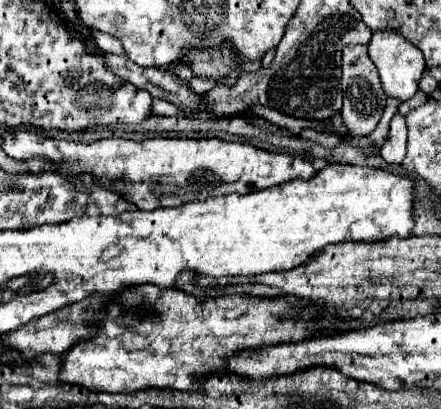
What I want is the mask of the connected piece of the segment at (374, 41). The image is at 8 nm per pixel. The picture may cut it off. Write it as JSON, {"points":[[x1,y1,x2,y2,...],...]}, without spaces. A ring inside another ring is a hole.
{"points":[[393,30,373,32,373,38,371,38,371,42,369,42,367,48,369,48,369,56,371,56,373,64,379,70,381,84,383,84,383,90,387,92,387,96,397,98,401,102,409,100,417,92,421,72,425,70,423,52,419,52,419,48,415,48,413,44,409,44,407,40,403,40,403,36,399,36]]}

